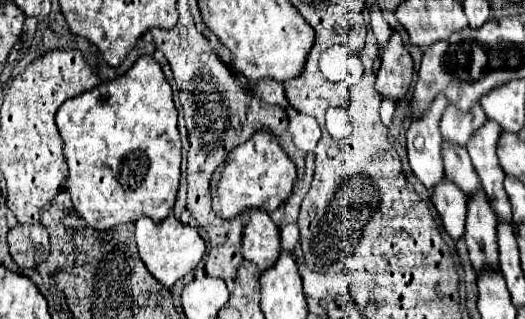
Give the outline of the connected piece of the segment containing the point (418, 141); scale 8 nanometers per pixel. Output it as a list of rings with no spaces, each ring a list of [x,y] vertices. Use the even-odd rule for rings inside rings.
[[[438,95],[432,107],[422,117],[412,119],[406,133],[410,167],[428,191],[434,189],[434,185],[438,185],[444,177],[442,153],[440,153],[440,145],[442,145],[440,117],[446,105],[448,105],[446,97]]]

